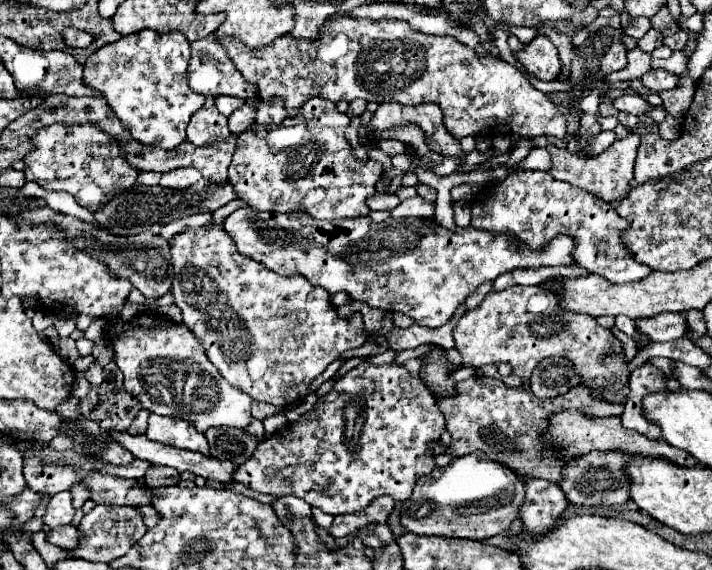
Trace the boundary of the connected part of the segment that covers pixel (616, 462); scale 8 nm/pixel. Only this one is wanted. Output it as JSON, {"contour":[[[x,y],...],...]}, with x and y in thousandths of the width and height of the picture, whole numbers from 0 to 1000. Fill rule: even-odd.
{"contour":[[[854,793],[854,796],[820,796],[815,804],[801,807],[792,818],[792,832],[787,842],[787,856],[801,884],[815,888],[871,888],[879,884],[882,874],[882,835],[876,832],[876,818],[888,800],[876,793]]]}

